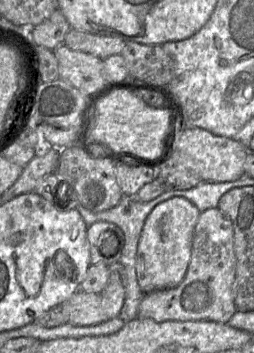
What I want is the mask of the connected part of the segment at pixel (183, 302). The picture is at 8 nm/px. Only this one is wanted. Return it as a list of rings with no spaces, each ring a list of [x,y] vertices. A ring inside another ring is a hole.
[[[217,207],[200,213],[194,229],[191,259],[182,282],[175,288],[143,295],[139,317],[164,321],[228,323],[237,309],[234,302],[236,255],[231,220]]]

